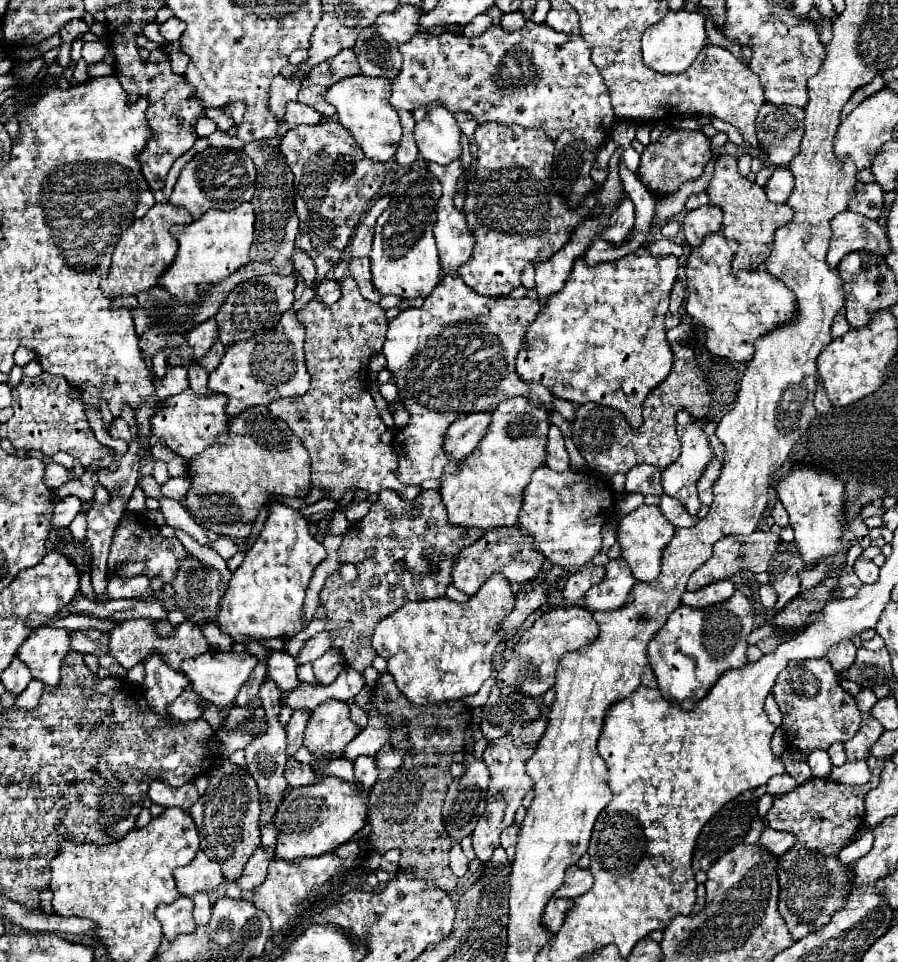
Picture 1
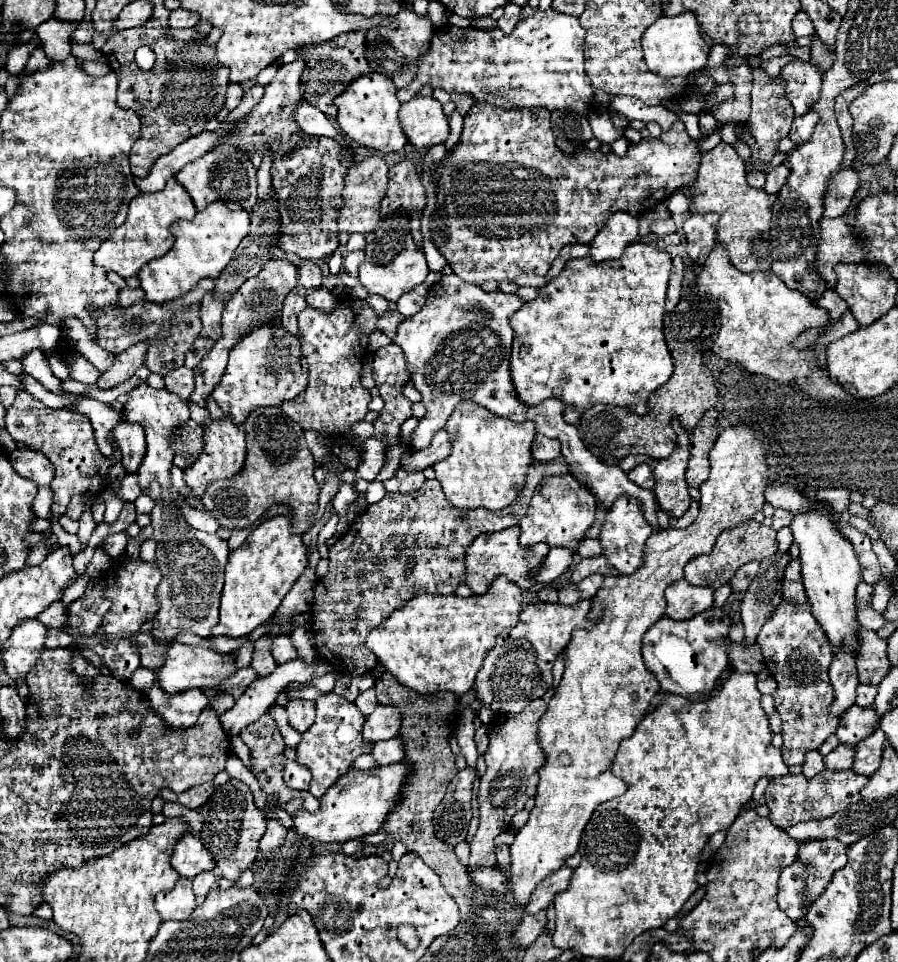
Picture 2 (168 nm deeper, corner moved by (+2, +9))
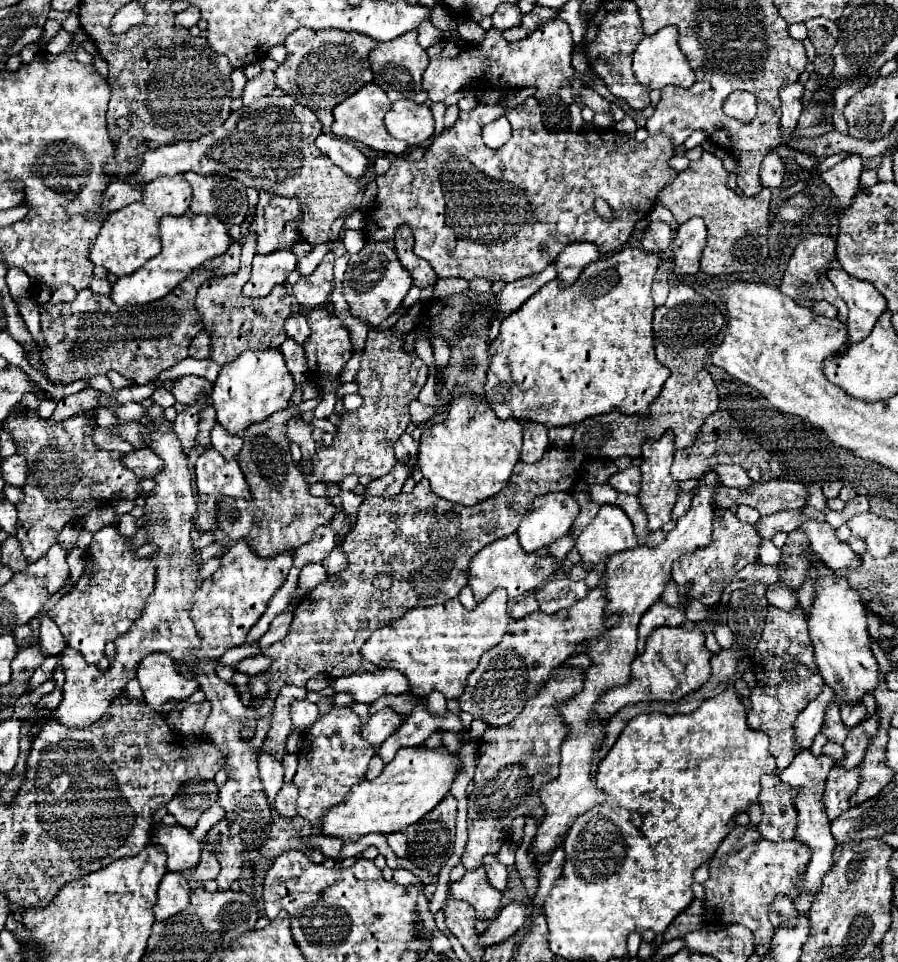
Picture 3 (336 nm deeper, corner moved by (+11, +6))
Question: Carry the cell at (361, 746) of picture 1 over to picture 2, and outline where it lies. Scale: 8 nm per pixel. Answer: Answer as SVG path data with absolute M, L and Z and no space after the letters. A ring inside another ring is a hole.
M377 705L363 725L363 739L373 743L381 739L391 739L399 733L399 729L401 729L401 711L397 707Z

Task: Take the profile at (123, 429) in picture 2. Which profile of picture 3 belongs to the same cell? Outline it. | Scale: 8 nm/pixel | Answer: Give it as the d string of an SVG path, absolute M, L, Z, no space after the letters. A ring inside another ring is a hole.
M134 448L132 452L124 454L120 462L138 478L150 478L150 474L156 474L156 470L162 466L160 458L156 458L156 454L148 448Z

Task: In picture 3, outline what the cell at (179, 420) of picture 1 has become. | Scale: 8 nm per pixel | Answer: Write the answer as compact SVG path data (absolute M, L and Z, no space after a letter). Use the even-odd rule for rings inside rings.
M208 448L204 454L198 456L196 462L196 498L198 498L198 514L196 514L196 528L200 532L208 532L208 530L216 530L216 502L220 496L234 496L234 498L250 498L250 490L248 484L244 480L244 474L236 462L236 458L226 460L218 450Z

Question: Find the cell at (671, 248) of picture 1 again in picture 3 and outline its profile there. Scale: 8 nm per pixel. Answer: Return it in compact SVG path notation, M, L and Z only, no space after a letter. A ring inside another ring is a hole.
M652 222L648 226L644 238L642 238L642 248L646 252L654 252L656 254L656 252L666 250L670 246L672 238L674 238L672 236L672 228L668 224L664 224L664 222Z

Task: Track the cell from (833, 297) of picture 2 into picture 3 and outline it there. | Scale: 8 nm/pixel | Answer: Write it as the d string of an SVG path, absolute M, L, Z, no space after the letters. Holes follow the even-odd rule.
M826 300L816 302L812 310L814 310L816 314L820 314L820 316L826 316L826 318L836 318L836 314L838 314L836 306L832 306L832 304L830 304L830 302L826 302Z

